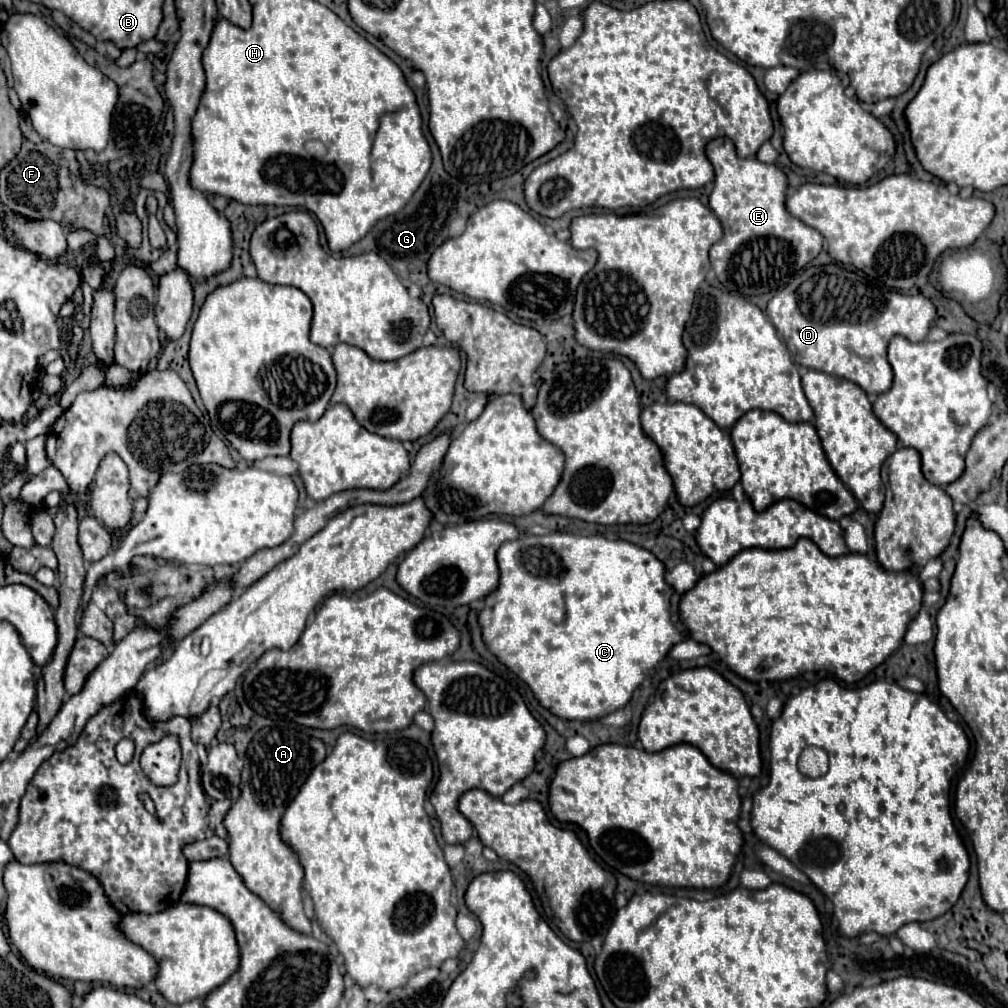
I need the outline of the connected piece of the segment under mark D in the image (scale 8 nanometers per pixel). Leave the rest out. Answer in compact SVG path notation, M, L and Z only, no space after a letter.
M825 264L813 266L803 270L795 276L777 296L771 298L767 304L767 316L783 336L789 346L793 360L801 366L815 368L839 378L847 378L859 384L867 394L881 394L887 392L893 384L893 370L887 360L887 346L889 340L897 334L909 338L911 342L921 342L931 330L931 324L937 316L935 304L917 294L899 294L893 290L879 290L879 288L865 288L865 284L857 278L857 274L841 264Z

